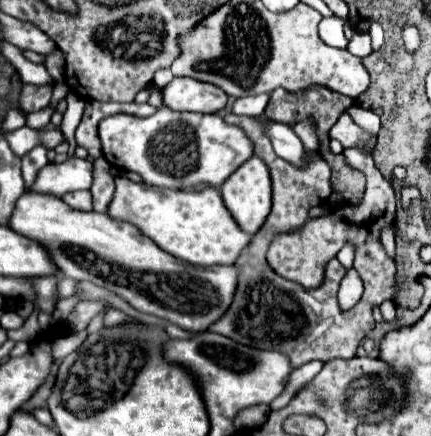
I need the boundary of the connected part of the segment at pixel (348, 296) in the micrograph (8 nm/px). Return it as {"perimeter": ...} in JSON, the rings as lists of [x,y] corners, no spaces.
{"perimeter":[[[350,268],[346,272],[346,276],[342,278],[340,292],[338,292],[338,302],[340,302],[342,310],[352,308],[360,296],[362,296],[362,280],[360,280],[358,272],[354,268]]]}

